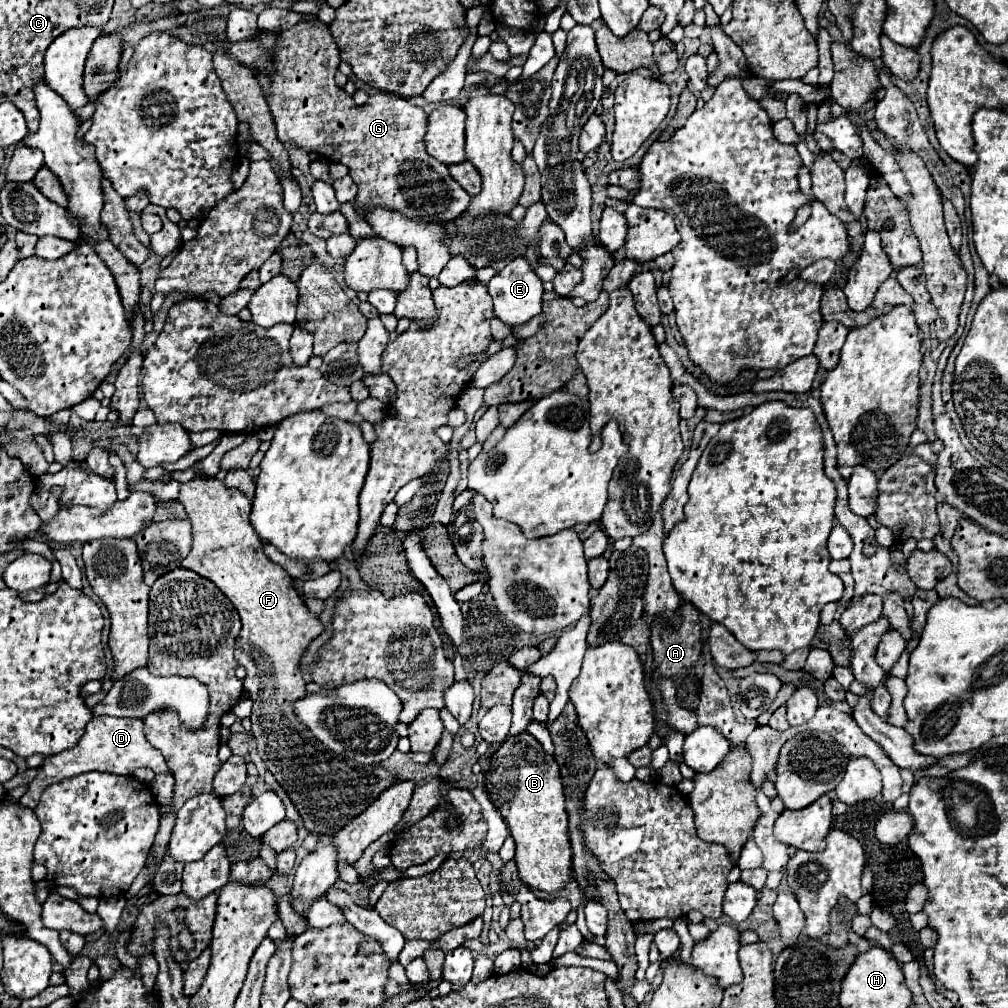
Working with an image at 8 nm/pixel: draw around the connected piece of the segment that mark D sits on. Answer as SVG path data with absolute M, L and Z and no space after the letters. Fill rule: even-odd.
M95 716L89 720L89 724L85 726L85 732L79 740L77 746L59 752L57 756L47 758L41 764L39 776L29 784L27 792L21 796L21 804L27 808L35 808L43 790L55 782L61 782L65 778L75 778L83 772L109 772L109 774L123 774L129 776L133 774L137 768L151 768L155 774L161 772L169 772L165 758L161 756L159 750L155 750L145 734L143 734L143 720L139 718L109 718L109 716Z

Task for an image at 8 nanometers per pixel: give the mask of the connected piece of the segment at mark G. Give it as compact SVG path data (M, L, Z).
M195 10L191 14L199 18L197 26L203 28L205 34L231 58L251 68L257 76L269 78L271 84L267 104L275 120L279 140L283 144L295 144L307 152L317 152L325 162L339 162L349 168L349 176L359 188L353 208L361 218L365 218L365 214L377 206L395 210L411 220L421 222L449 222L465 212L471 196L449 176L445 164L437 162L433 156L425 152L423 136L427 114L421 108L409 104L405 98L387 92L373 94L373 98L369 98L367 104L355 106L353 98L333 80L335 70L339 66L339 48L331 38L329 26L323 24L319 18L305 14L303 20L299 20L295 26L287 30L257 32L253 38L231 42L227 38L227 18L223 14L217 14L215 10Z

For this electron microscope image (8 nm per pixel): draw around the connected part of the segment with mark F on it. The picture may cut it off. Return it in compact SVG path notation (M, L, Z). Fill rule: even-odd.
M195 476L193 480L181 484L177 502L185 506L185 512L189 514L193 526L193 548L181 566L197 572L199 576L209 578L231 600L243 622L239 640L235 642L235 660L247 670L243 686L253 700L251 730L257 740L259 756L263 758L267 770L273 772L277 782L283 786L283 790L297 806L299 814L303 816L305 828L317 836L335 834L355 816L359 816L385 788L389 788L395 782L393 772L381 766L361 766L347 760L345 756L329 752L317 738L313 738L313 734L309 734L309 730L293 714L289 702L299 700L307 694L305 692L307 682L301 678L299 672L299 658L307 648L307 644L323 632L323 626L319 618L305 608L303 600L299 598L299 594L291 584L291 576L279 564L273 564L265 556L263 542L257 538L249 522L251 500L243 492L227 488L215 476Z

